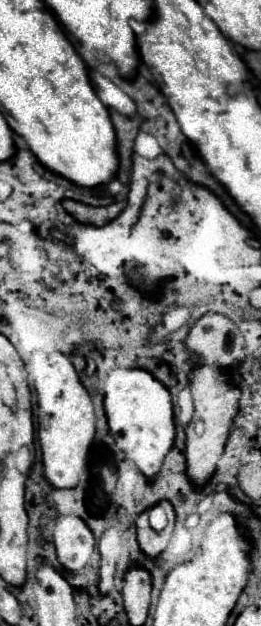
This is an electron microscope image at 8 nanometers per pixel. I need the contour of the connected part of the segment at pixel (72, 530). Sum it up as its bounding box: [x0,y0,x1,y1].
[54,516,94,572]

